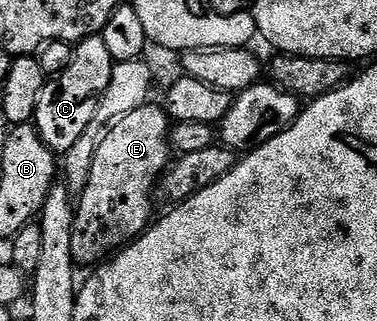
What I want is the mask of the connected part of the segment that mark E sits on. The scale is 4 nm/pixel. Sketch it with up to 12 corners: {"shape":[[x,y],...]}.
{"shape":[[147,104],[95,148],[75,263],[97,267],[151,225],[171,119]]}

